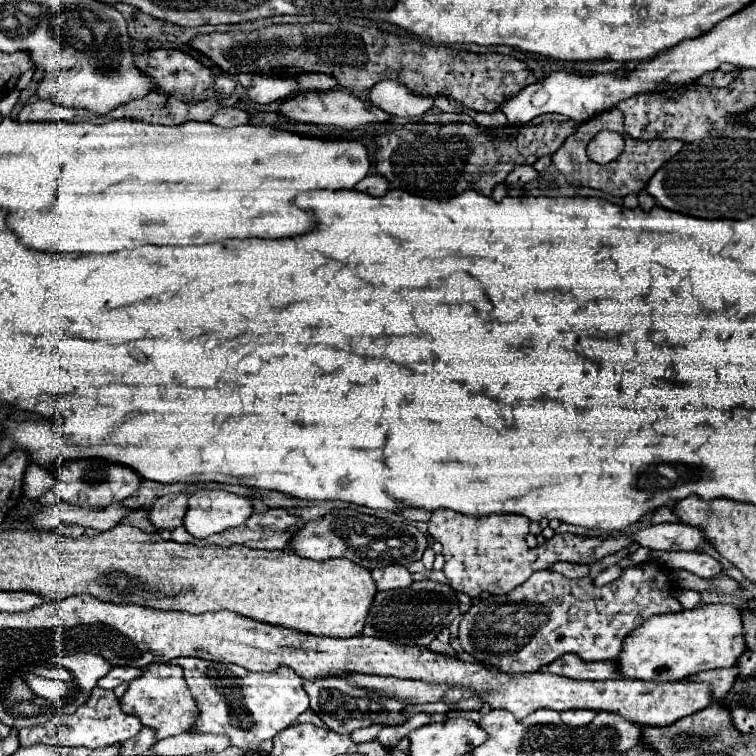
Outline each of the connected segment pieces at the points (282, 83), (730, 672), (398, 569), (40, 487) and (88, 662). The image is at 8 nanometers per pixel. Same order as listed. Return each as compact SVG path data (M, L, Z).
M255 75L253 83L247 91L249 99L261 105L269 105L273 101L283 101L297 93L295 79L275 79L265 75Z
M735 667L729 669L711 669L711 671L701 671L697 675L687 677L687 681L697 681L697 683L707 683L711 687L711 697L721 699L731 689L731 683L735 681Z
M389 565L389 567L381 567L381 569L373 569L371 573L373 573L373 579L375 579L379 591L403 589L403 587L411 587L411 583L413 583L413 573L401 565Z
M29 465L23 479L23 495L29 499L37 499L51 489L51 483L53 483L53 477L47 469L39 465Z
M77 653L77 655L71 655L71 657L61 657L61 659L63 659L61 665L67 667L75 675L77 685L85 693L91 693L91 689L97 685L97 679L101 679L103 675L107 675L107 671L111 669L111 665L107 663L107 659L103 659L101 655Z

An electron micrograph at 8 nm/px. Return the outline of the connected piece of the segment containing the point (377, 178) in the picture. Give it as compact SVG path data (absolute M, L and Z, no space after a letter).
M369 175L367 179L359 181L359 183L355 185L355 189L361 191L361 193L367 193L367 195L373 195L373 197L381 197L381 195L387 193L389 183L387 183L387 179L383 179L381 175Z

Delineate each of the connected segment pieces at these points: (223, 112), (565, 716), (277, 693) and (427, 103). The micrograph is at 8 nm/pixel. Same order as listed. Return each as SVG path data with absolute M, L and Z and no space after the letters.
M221 107L215 117L211 119L215 125L221 127L231 127L231 125L247 125L251 123L251 113L247 109L237 109L237 107Z
M563 711L563 713L561 713L563 723L565 723L565 725L571 725L571 727L589 725L593 717L595 717L593 711Z
M179 657L169 663L183 667L185 681L199 707L197 721L189 727L189 733L225 735L245 753L257 751L261 741L273 739L277 731L293 725L297 717L309 709L309 697L301 685L301 677L285 665L271 673L255 673L233 663L215 663L193 657Z
M383 81L371 89L371 103L393 117L417 117L433 107L433 97L421 97L405 91L401 83Z

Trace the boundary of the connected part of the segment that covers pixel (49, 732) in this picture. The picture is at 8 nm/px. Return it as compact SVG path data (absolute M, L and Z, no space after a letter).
M95 687L91 693L89 701L85 701L75 713L71 715L61 715L53 717L43 725L27 727L19 731L19 743L21 747L31 747L31 745L61 745L61 747L105 747L113 743L123 743L131 737L135 737L141 729L141 721L135 715L127 715L119 709L119 699L115 697L113 691Z

